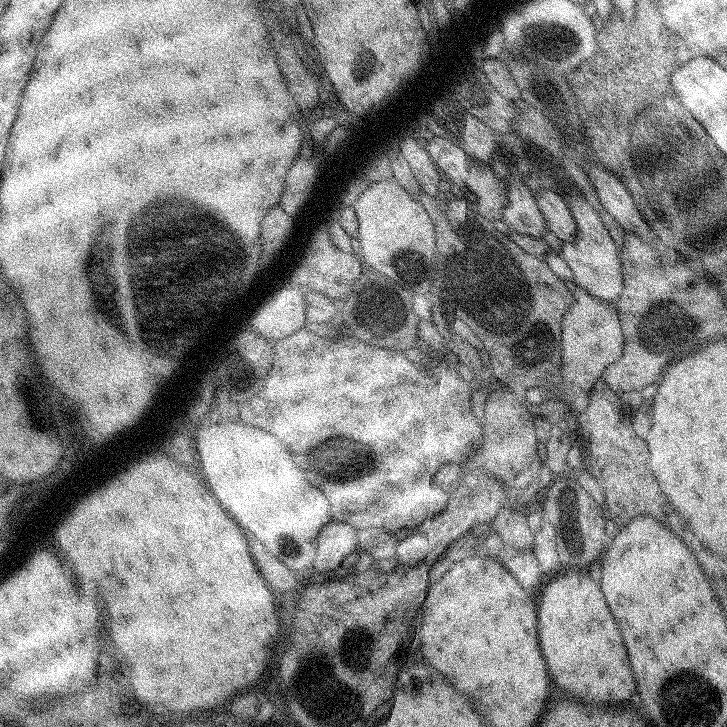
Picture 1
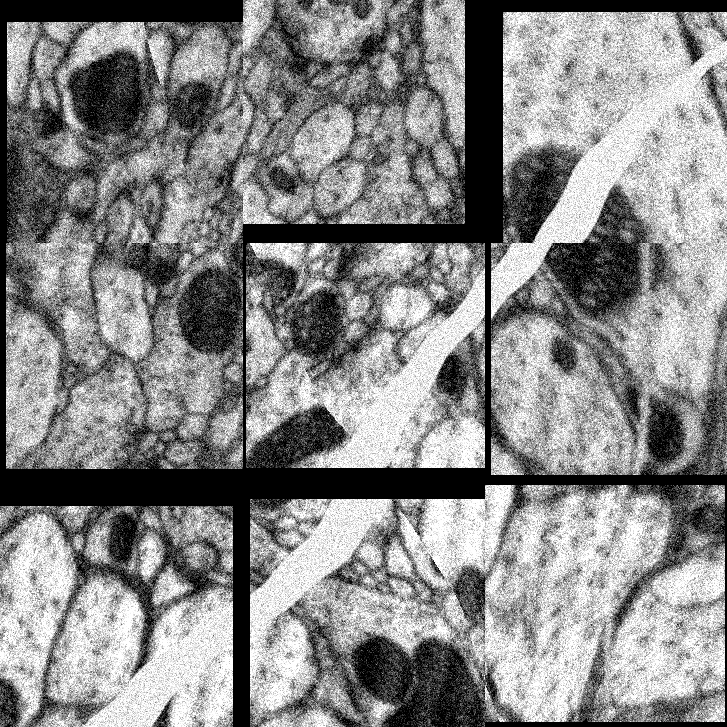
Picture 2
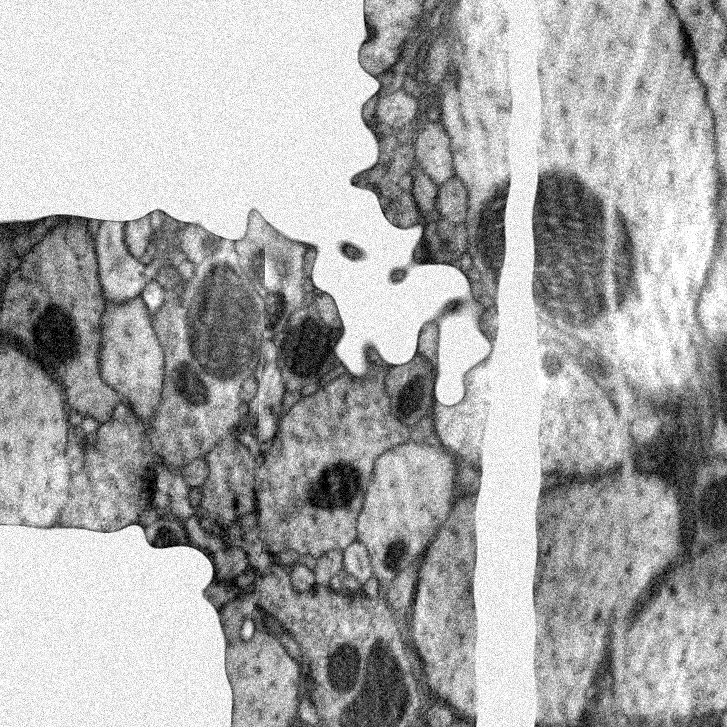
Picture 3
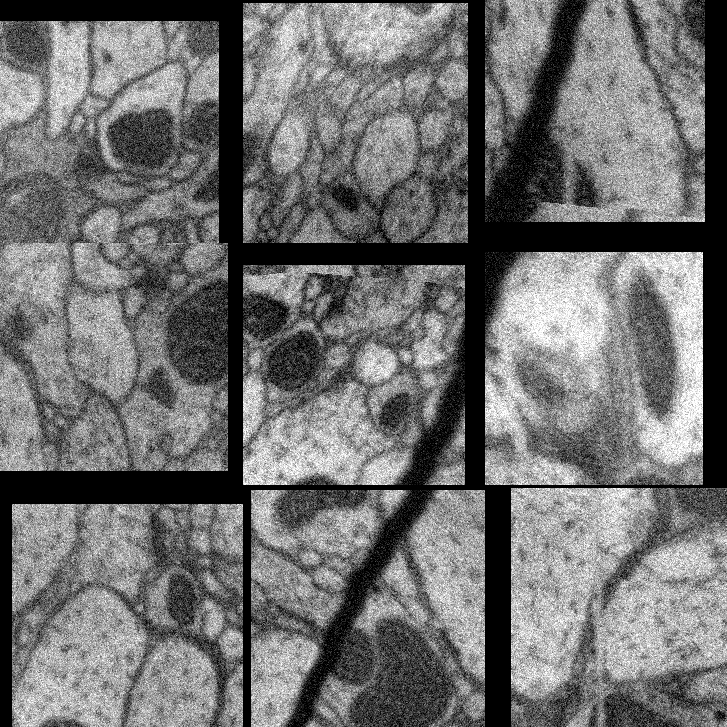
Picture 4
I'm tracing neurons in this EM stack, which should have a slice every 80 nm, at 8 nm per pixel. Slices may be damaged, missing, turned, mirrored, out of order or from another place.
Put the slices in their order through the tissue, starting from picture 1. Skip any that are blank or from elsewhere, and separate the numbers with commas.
1, 3, 4, 2

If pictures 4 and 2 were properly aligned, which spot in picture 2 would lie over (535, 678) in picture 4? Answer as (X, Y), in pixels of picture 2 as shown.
(547, 714)

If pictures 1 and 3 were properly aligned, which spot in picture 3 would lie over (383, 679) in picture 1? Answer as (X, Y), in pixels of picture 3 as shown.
(324, 702)

